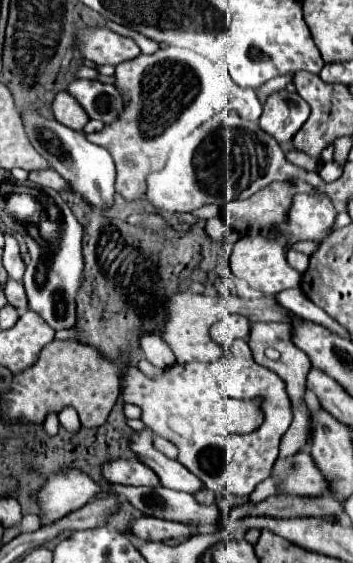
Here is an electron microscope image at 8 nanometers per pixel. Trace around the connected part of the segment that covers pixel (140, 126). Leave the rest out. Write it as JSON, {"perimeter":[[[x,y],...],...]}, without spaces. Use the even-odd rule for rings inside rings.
{"perimeter":[[[161,47],[153,55],[141,53],[135,59],[119,63],[115,77],[115,85],[121,91],[127,109],[115,125],[107,125],[99,133],[85,133],[85,137],[111,153],[117,167],[115,191],[127,201],[141,199],[147,191],[147,175],[163,169],[169,155],[169,145],[165,145],[163,139],[167,125],[189,125],[187,117],[197,117],[195,125],[201,125],[227,107],[249,121],[261,117],[261,103],[251,87],[239,87],[225,67],[215,65],[189,49]]]}

